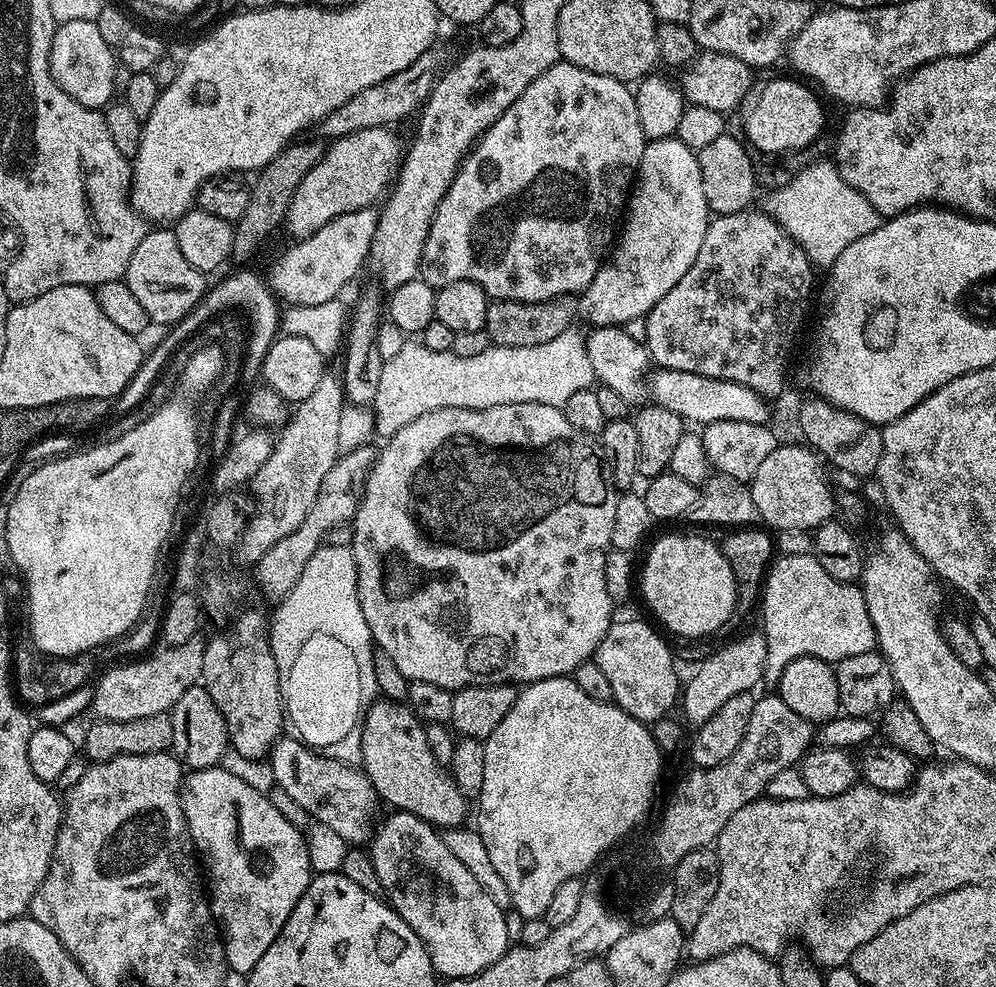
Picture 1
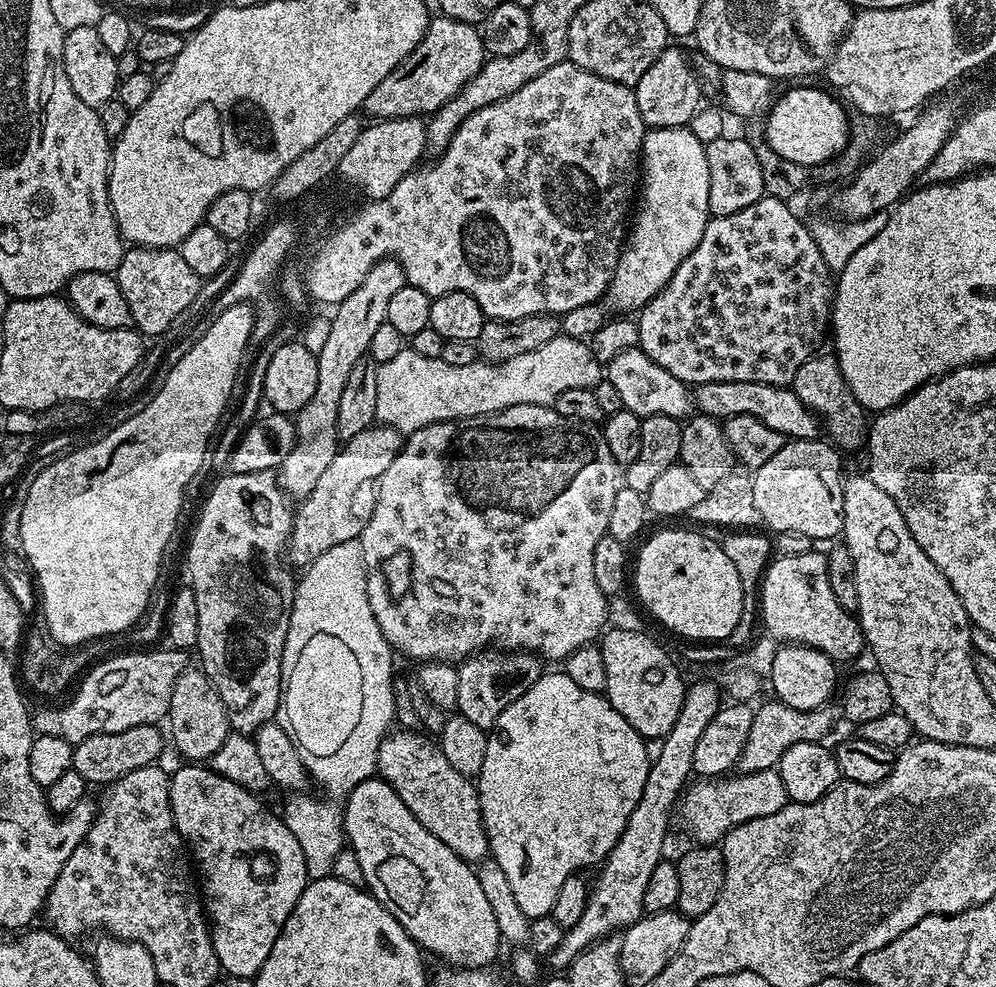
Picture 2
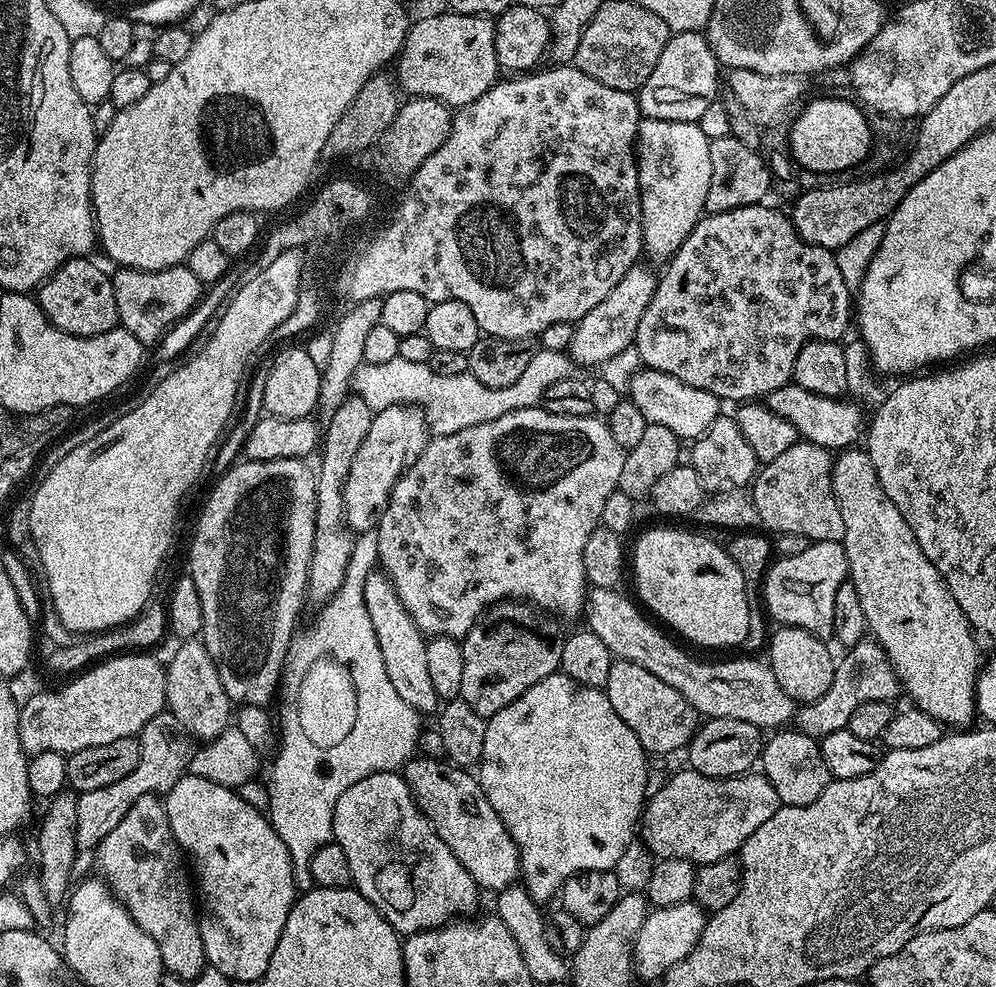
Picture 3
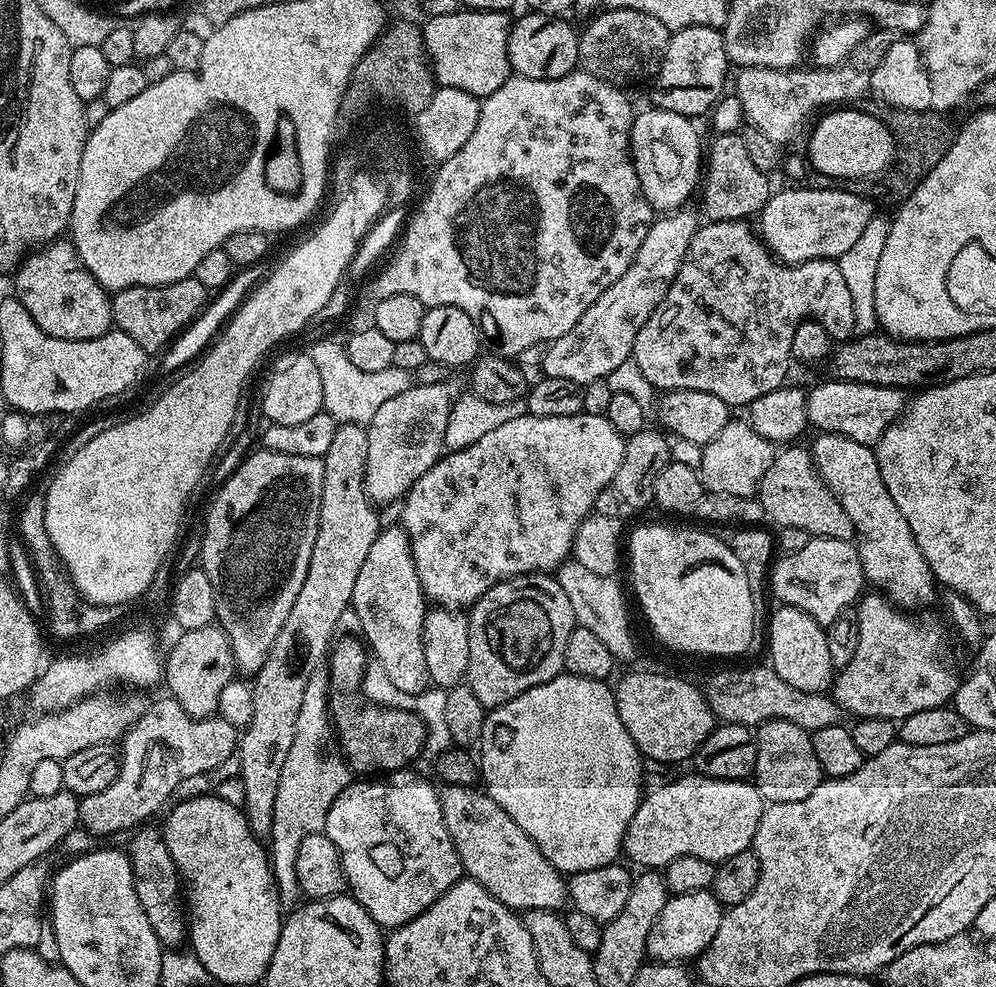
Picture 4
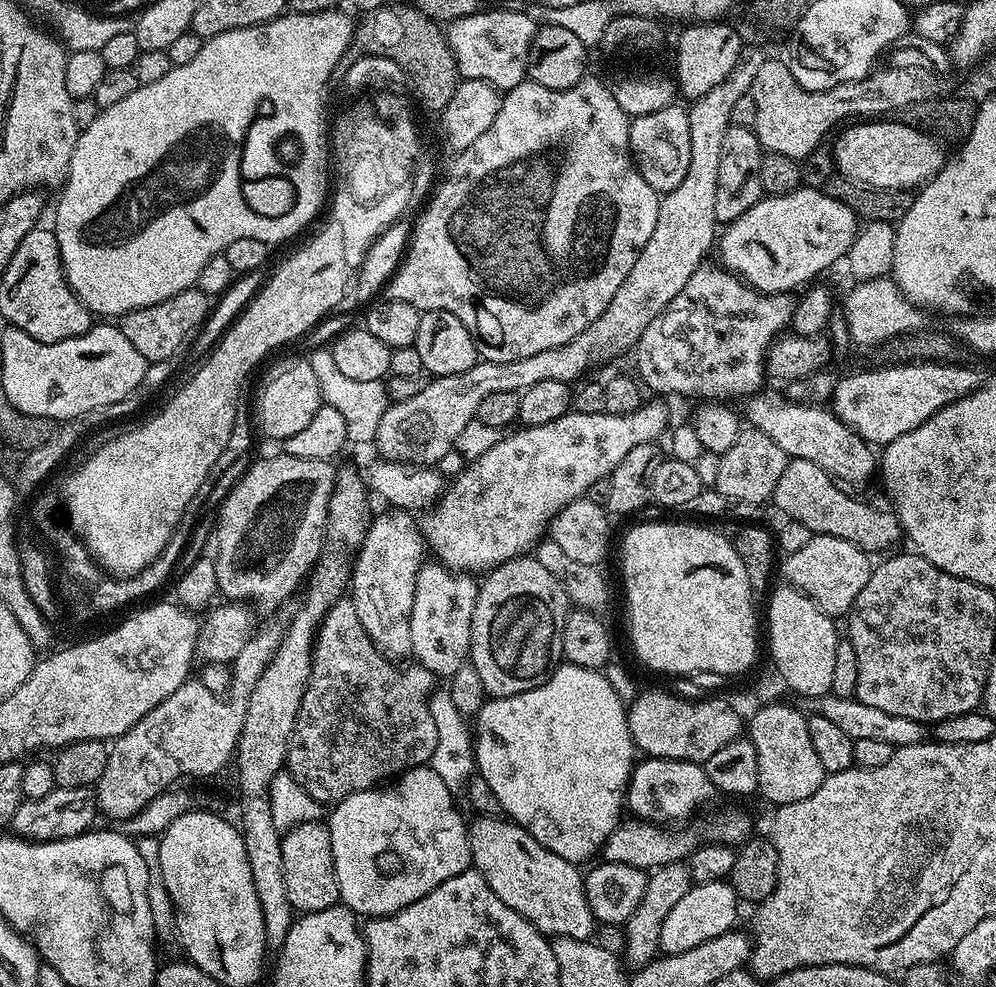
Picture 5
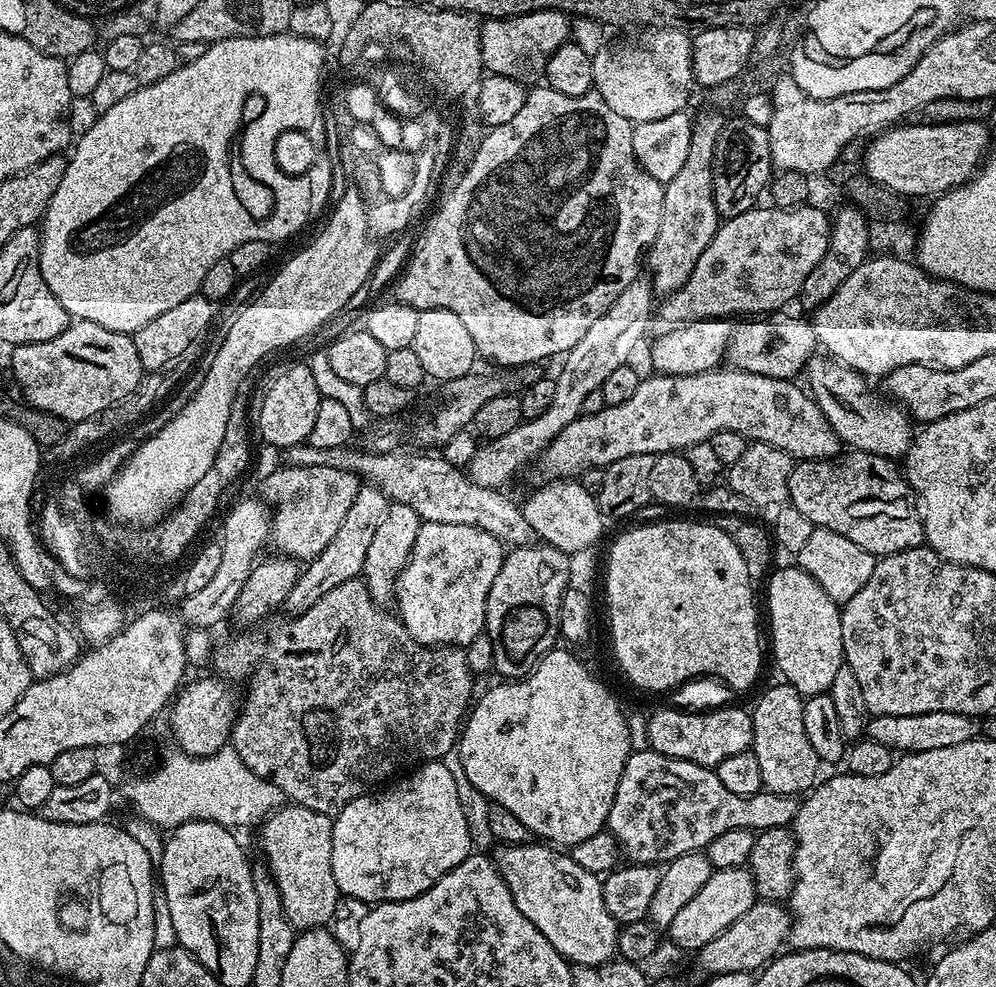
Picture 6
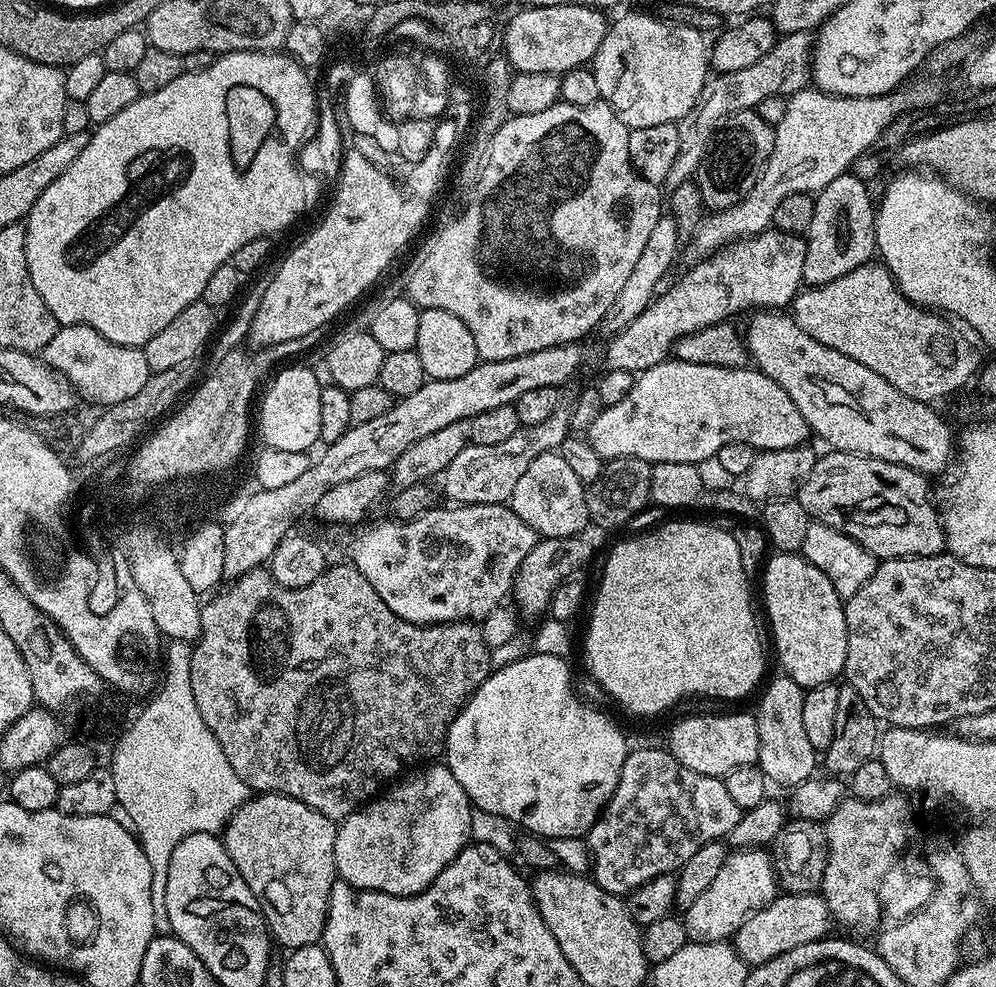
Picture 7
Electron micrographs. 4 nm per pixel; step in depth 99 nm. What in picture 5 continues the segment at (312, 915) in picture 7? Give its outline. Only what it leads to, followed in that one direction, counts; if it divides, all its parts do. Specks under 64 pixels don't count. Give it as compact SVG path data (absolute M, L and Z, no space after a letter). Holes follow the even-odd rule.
M311 820L282 836L282 866L286 874L286 898L297 913L317 912L337 907L340 891L334 870L334 850L327 823Z

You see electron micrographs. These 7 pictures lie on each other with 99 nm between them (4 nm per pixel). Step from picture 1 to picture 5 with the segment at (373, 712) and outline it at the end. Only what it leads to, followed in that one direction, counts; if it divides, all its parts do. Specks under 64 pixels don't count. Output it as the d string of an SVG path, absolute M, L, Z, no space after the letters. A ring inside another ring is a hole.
M477 815L468 829L475 871L486 878L490 890L498 894L510 910L522 914L549 938L569 936L588 940L594 932L592 911L586 902L584 878L577 865L558 858L538 842L521 824L508 818Z

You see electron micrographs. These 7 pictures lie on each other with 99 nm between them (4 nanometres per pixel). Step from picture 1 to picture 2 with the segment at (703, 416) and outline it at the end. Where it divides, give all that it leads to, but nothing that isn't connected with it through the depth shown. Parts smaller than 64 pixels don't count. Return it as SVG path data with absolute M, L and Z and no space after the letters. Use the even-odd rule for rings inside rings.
M706 382L695 385L694 404L705 416L715 416L717 420L723 422L737 416L746 414L750 418L758 418L758 422L766 422L770 430L778 430L788 440L815 440L818 436L818 418L798 398L798 394L792 392L791 387L782 384L763 384L762 382Z

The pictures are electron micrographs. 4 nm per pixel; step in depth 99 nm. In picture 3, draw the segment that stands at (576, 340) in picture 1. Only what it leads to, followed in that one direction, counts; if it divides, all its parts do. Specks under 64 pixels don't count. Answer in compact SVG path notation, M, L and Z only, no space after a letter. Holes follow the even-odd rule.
M539 349L529 357L526 369L517 382L506 387L490 388L469 372L462 375L438 375L430 370L428 364L413 363L396 356L390 362L361 364L356 368L352 388L373 412L400 404L420 408L429 431L435 436L445 436L467 426L478 425L479 422L492 421L516 409L537 407L547 387L565 380L573 372L574 365L567 353ZM410 377L426 380L426 386L421 387Z

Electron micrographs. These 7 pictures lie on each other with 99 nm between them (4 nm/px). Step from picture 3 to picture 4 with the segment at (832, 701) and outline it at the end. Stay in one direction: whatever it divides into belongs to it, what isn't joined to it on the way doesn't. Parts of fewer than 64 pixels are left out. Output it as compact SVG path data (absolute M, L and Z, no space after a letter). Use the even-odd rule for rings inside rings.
M879 590L861 595L854 608L858 622L858 651L833 679L830 695L849 717L869 720L882 718L897 722L918 714L918 710L943 708L960 689L961 673L956 673L948 648L944 645L944 628L936 620L915 620L915 615L901 610Z

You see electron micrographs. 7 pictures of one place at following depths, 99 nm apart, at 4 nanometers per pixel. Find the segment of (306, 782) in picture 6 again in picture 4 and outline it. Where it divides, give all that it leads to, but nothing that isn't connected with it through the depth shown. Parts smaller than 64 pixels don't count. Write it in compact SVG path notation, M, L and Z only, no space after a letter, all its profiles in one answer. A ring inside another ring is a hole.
M359 639L335 641L327 661L330 688L336 693L327 697L330 720L335 735L340 735L340 748L343 759L356 774L391 774L407 769L411 760L416 760L425 751L428 731L413 712L403 712L397 708L382 708L379 704L365 702L358 698L364 683L364 669L370 663L369 653Z

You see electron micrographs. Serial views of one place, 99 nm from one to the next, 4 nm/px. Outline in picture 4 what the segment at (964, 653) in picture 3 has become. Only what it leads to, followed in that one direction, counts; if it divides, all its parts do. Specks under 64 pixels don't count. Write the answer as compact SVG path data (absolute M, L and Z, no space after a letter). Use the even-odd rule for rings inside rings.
M821 432L815 438L817 440L810 444L812 461L816 463L816 469L824 479L824 484L836 495L836 501L850 518L865 581L873 589L883 592L901 610L916 610L912 608L920 608L923 604L930 603L936 596L938 581L933 576L926 558L922 558L922 550L918 550L918 542L914 542L910 522L902 518L902 510L894 506L894 498L890 498L890 490L886 490L886 482L882 482L875 451L862 442L854 442L854 438L846 438L833 432Z

